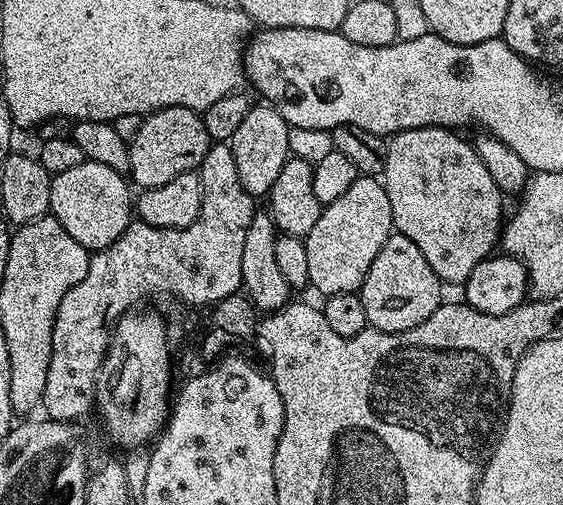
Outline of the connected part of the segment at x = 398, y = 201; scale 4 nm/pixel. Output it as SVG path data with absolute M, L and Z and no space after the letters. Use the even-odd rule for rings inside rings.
M424 126L392 135L387 142L383 175L387 200L391 200L394 231L407 236L407 240L411 240L411 244L423 252L423 260L431 264L433 271L445 284L465 283L467 276L471 276L471 268L498 249L503 234L501 189L495 180L491 180L491 172L487 172L483 160L479 160L476 145L472 141L464 142L457 134L460 133L444 126Z

